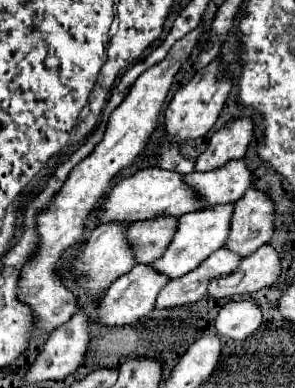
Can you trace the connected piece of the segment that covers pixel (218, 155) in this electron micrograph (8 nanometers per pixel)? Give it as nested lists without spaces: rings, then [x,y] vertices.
[[[236,119],[224,129],[212,135],[208,149],[196,159],[194,171],[212,171],[226,165],[232,159],[240,159],[246,153],[246,147],[252,139],[252,121]]]

